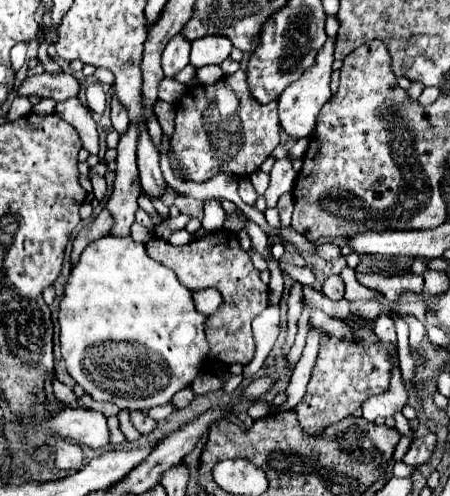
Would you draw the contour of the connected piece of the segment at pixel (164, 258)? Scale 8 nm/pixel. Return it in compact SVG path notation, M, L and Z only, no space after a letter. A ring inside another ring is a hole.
M220 229L202 239L194 239L182 247L174 247L164 239L154 237L146 245L146 251L152 259L172 269L186 289L200 291L214 287L222 295L222 305L206 321L206 339L210 345L206 363L212 365L206 365L204 371L206 373L212 371L214 365L222 367L230 367L234 363L248 365L254 357L254 337L250 323L268 307L268 285L260 279L260 271L252 265L248 253L240 249L236 235L226 233L226 229Z

